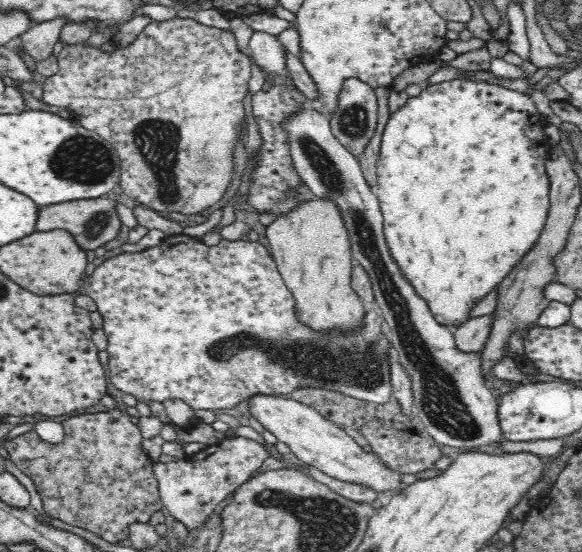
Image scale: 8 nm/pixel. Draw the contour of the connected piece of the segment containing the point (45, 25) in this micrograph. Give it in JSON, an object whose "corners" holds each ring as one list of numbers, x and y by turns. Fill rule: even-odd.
{"corners":[[63,18,33,24,26,32,19,34,17,41,36,63,50,58,52,47,59,42,60,29,66,25]]}

